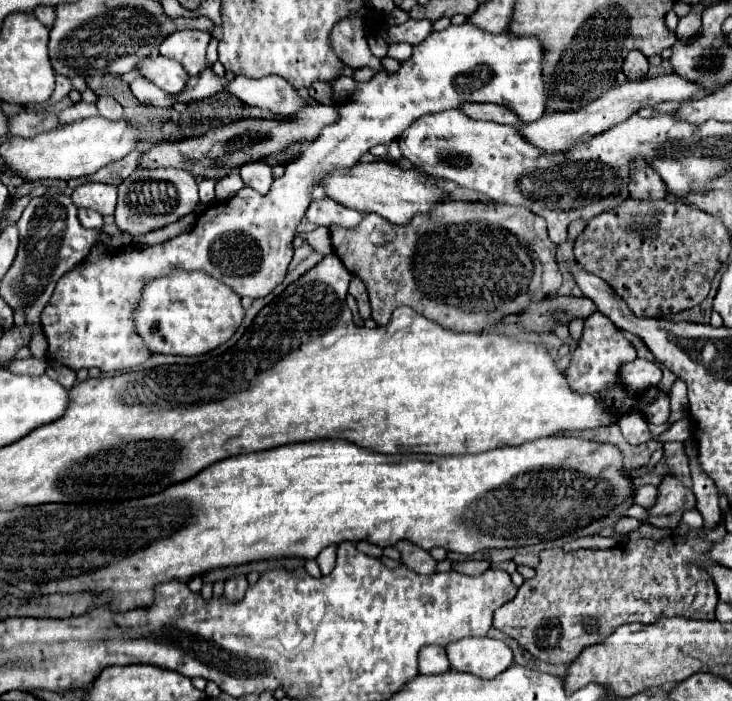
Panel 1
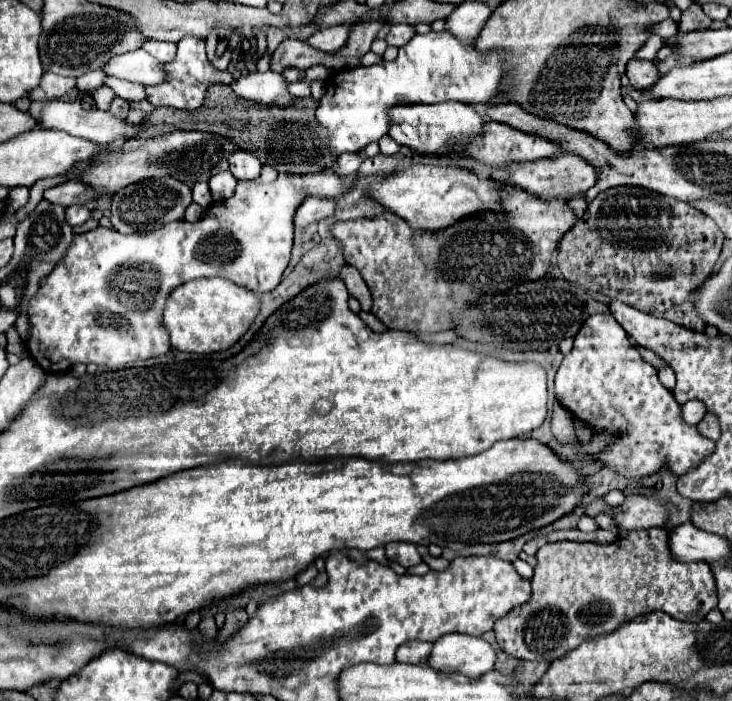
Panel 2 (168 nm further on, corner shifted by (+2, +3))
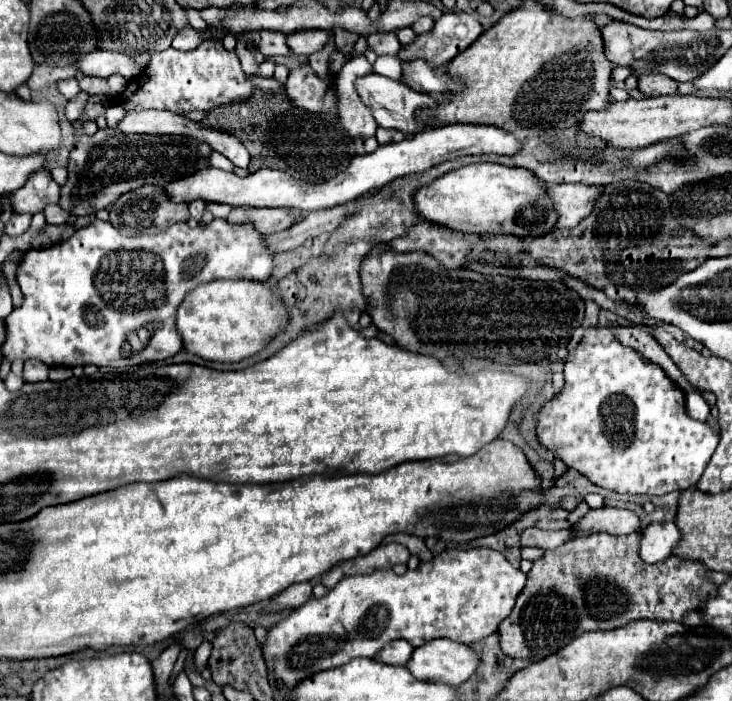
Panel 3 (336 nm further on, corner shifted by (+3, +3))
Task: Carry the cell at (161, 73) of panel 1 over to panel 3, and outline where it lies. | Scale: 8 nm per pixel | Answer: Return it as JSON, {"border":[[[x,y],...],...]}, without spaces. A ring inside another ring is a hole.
{"border":[[[95,49],[87,55],[83,55],[77,63],[77,71],[81,71],[87,77],[109,77],[113,73],[121,73],[125,79],[131,79],[141,71],[141,67],[123,53],[111,53]]]}

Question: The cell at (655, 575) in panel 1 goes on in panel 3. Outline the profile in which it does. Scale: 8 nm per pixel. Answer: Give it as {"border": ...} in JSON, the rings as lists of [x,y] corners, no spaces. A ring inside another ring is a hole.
{"border":[[[593,533],[585,539],[569,539],[557,549],[547,549],[545,555],[533,561],[533,569],[527,573],[527,583],[517,597],[511,615],[499,627],[499,641],[505,655],[525,657],[531,661],[545,659],[557,653],[571,639],[587,631],[607,631],[625,627],[637,619],[651,621],[681,621],[683,613],[697,611],[709,593],[715,593],[715,585],[703,577],[705,565],[697,561],[669,557],[665,563],[643,563],[637,555],[637,543],[641,535],[633,533],[627,537],[613,537],[607,533]]]}

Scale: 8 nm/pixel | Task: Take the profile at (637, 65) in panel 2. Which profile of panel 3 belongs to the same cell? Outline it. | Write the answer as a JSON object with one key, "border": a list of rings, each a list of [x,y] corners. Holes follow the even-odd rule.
{"border":[[[641,75],[639,77],[639,91],[647,97],[675,95],[677,93],[677,81],[669,79],[667,75]]]}

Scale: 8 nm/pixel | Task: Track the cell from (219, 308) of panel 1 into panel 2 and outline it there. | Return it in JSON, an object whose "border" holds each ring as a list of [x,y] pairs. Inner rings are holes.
{"border":[[[198,279],[178,285],[166,299],[162,325],[170,335],[170,345],[186,353],[214,353],[232,347],[258,315],[258,297],[244,287],[222,279]]]}

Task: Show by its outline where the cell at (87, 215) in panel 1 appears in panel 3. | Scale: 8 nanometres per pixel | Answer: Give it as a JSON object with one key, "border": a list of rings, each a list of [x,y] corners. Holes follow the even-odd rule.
{"border":[[[57,203],[45,207],[45,209],[43,209],[43,215],[45,215],[45,221],[47,221],[47,223],[53,223],[53,225],[63,225],[63,223],[67,221],[67,217],[69,217],[69,213],[63,211]]]}

